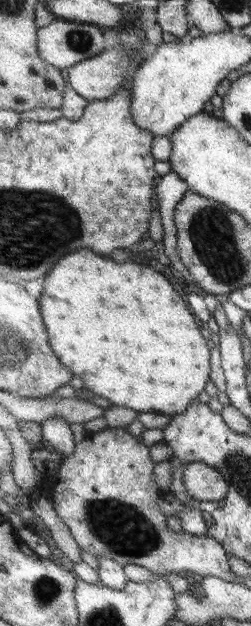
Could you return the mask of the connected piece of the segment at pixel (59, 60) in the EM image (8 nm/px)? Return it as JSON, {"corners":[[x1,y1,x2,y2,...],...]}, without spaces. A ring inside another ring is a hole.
{"corners":[[57,19,45,27,37,29,37,44,39,56,48,64,58,70,70,68,81,61,91,59,100,55,107,49,103,30,97,26,81,23,68,22,67,20]]}

